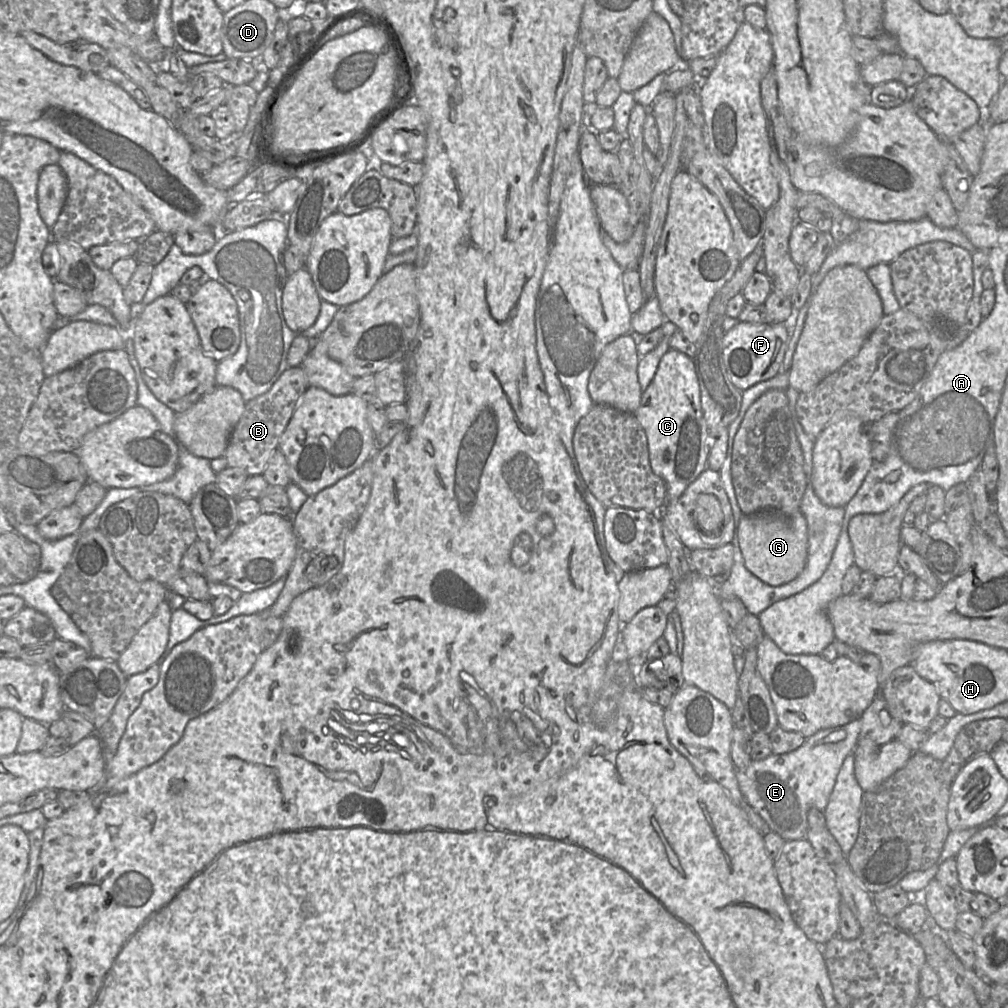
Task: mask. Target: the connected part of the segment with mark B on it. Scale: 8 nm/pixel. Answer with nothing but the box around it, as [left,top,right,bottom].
[225,367,308,476]

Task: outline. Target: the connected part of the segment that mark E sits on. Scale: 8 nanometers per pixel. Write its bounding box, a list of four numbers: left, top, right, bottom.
[736,718,862,841]

